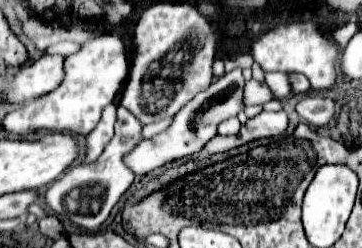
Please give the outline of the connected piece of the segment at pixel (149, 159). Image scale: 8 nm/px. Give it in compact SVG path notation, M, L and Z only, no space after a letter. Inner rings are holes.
M233 70L221 78L217 78L207 90L199 92L189 104L185 104L177 116L173 118L171 126L163 130L161 134L153 136L151 140L143 140L133 148L133 152L125 154L125 166L131 168L137 176L145 176L153 172L155 168L161 168L169 162L181 160L181 158L191 158L201 152L201 148L217 134L217 126L221 120L227 120L229 116L237 116L239 112L245 110L243 102L243 86L245 80L241 76L241 70Z

